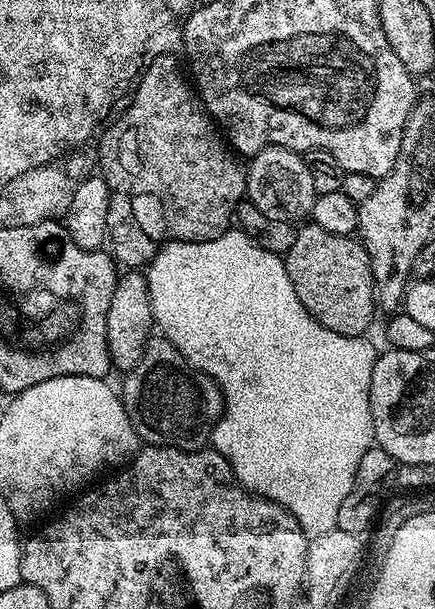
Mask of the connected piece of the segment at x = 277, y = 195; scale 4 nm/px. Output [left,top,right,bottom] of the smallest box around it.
[245,144,318,226]

